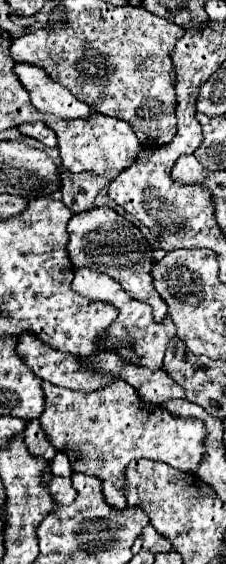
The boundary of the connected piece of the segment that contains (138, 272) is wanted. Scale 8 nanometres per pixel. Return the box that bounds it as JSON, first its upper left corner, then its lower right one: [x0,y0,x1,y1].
[68,205,168,321]

